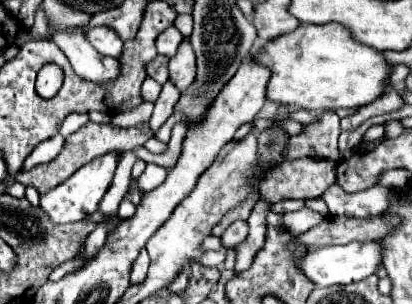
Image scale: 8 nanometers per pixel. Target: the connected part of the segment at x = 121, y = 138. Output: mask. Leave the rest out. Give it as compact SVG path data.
M89 122L87 126L83 126L81 130L77 130L75 134L71 134L65 140L65 146L63 146L61 154L55 160L51 160L49 164L43 164L43 166L35 166L29 172L19 172L17 180L23 182L25 186L37 188L39 194L45 194L51 188L55 188L57 184L61 184L65 178L69 178L73 172L77 172L83 164L91 162L95 156L103 156L107 152L135 150L137 146L143 146L151 136L153 136L153 132L151 132L151 128L147 124L139 124L139 126L133 126L133 128L115 128L115 126L109 126L109 124L93 124L93 122Z

